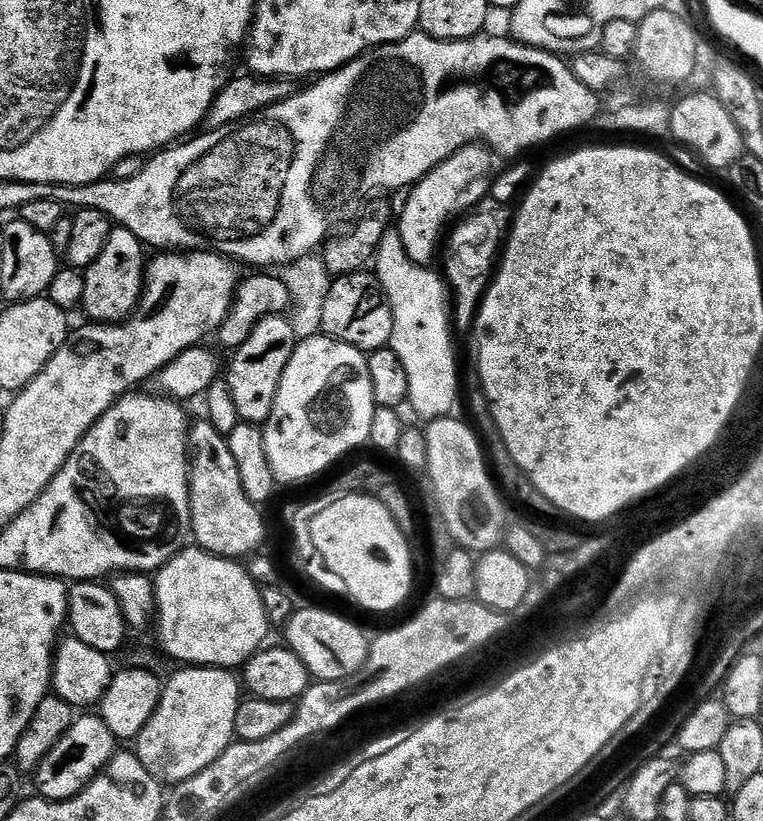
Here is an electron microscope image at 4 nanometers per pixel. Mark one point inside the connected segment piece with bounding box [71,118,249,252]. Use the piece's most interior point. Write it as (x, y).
(146, 197)

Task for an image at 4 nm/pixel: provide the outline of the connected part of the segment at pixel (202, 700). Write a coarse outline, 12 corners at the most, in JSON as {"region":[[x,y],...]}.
{"region":[[184,666],[134,741],[161,785],[236,740],[242,684]]}

